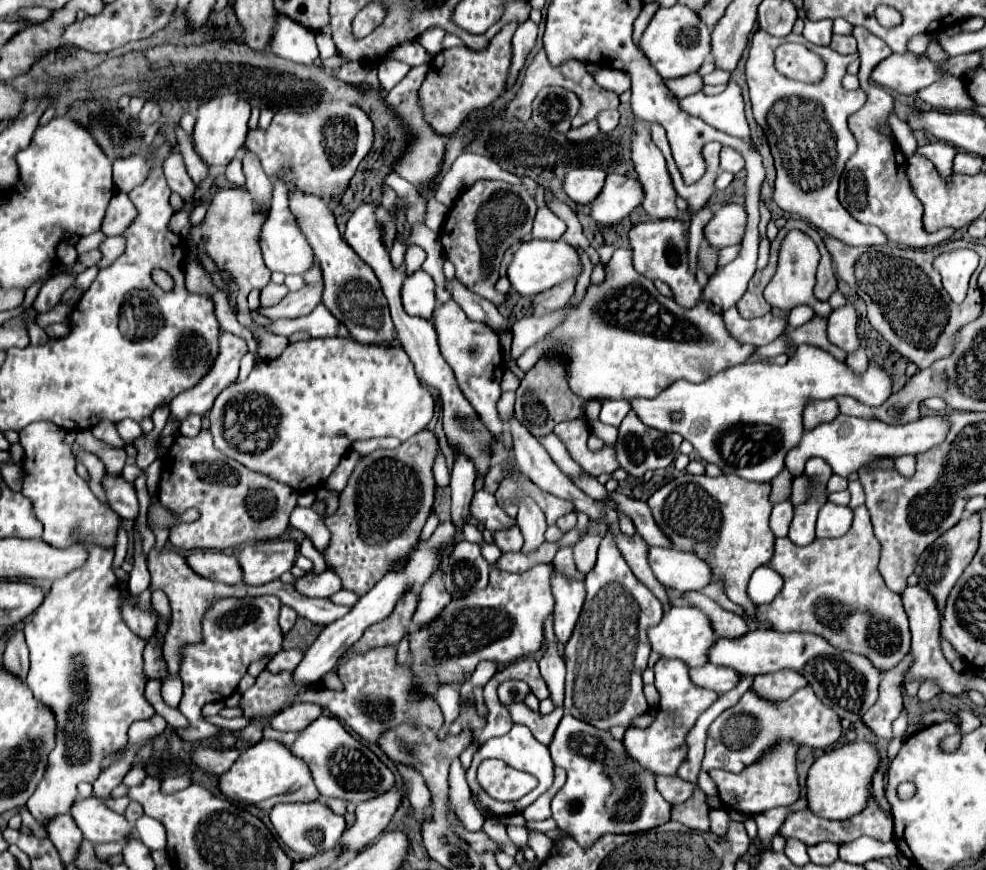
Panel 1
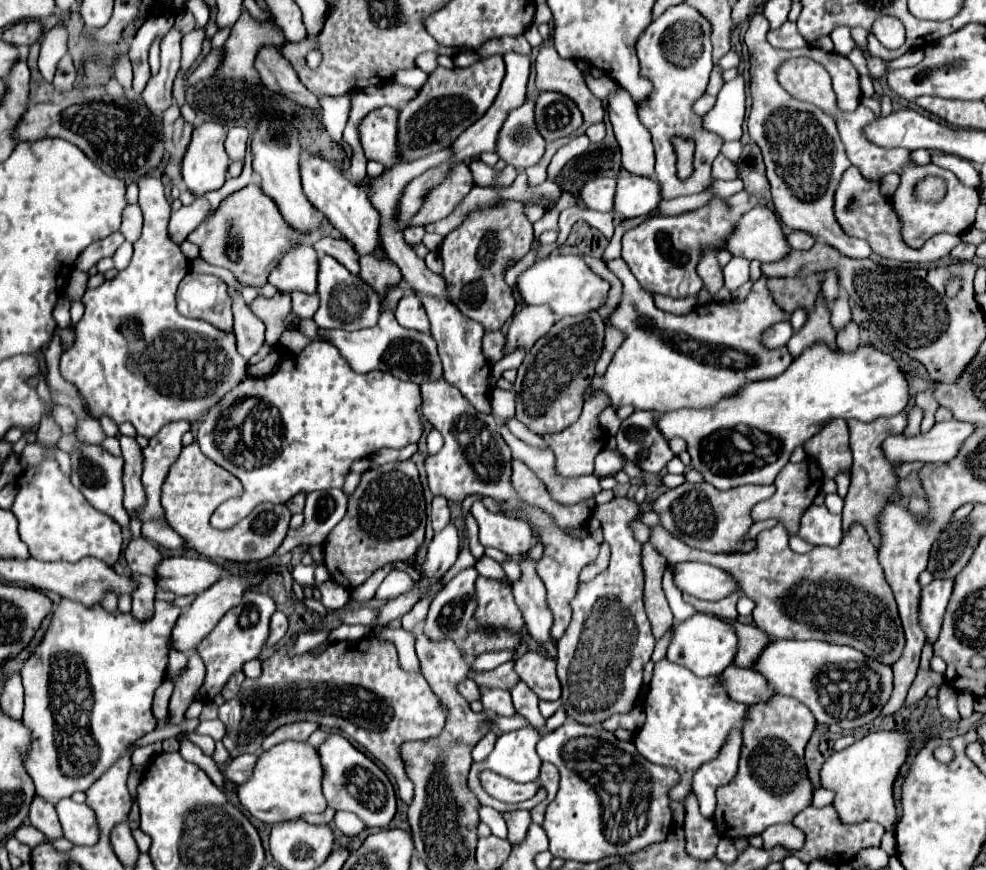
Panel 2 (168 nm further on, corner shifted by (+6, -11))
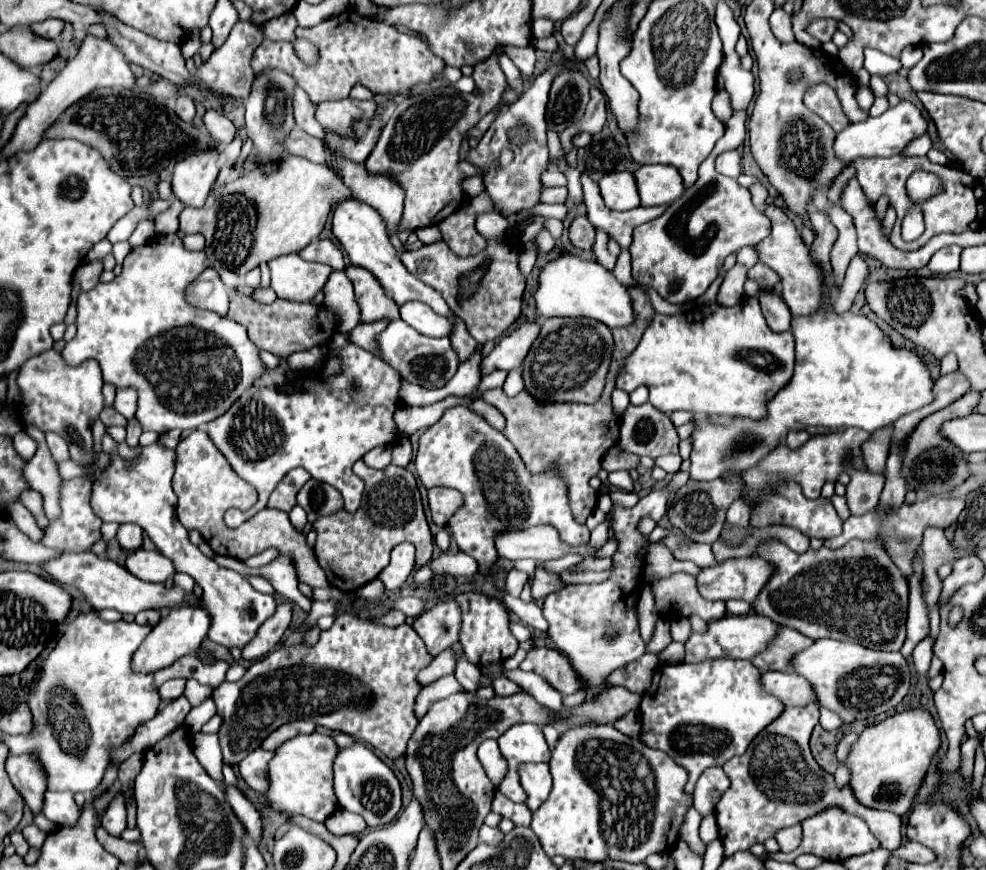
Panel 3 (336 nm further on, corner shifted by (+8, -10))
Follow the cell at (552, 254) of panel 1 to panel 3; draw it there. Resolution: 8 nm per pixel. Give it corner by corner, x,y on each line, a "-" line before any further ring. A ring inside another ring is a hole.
564,255
544,267
538,279
540,287
536,291
538,315
548,317
590,317
604,323
610,329
628,327
636,321
632,309
632,297
628,289
600,263
582,261
572,255

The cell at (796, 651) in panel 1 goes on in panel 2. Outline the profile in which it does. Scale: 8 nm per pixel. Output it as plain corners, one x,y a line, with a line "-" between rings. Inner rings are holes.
778,640
762,650
762,654
752,664
752,670
762,674
774,692
798,698
802,704
806,704
812,710
816,722
838,724
842,730
854,730
854,728
870,724
880,714
882,706
888,702
890,692
892,692
890,666
870,660
862,652
850,646
838,646
830,642
818,642
818,640
808,640
808,642
806,640

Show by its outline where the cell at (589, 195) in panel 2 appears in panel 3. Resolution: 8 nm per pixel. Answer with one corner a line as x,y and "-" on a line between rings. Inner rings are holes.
632,171
608,173
598,181
598,185
606,207
614,211
628,211
640,205
640,195
636,191
636,177

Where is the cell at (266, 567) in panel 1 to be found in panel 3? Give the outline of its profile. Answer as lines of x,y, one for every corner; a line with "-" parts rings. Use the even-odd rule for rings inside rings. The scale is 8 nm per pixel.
182,607
172,609
158,625
148,633
144,643
136,649
136,655
132,657
132,669
140,675
152,675
168,665
172,665
176,659
184,655
194,655
200,649
202,639
206,637
210,627
210,617
202,607

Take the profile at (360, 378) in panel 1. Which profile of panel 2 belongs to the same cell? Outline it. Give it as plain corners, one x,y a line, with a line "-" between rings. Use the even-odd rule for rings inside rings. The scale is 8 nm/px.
310,342
302,352
286,356
278,368
264,378
248,376
234,386
202,418
196,442
204,456
234,474
242,486
242,498
230,498
212,514
214,528
230,528
248,516
260,502
286,504
296,494
342,488
344,476
354,460
374,454
380,448
404,448
416,444
424,432
424,420
418,412
422,398
414,382
398,380
390,372
356,374
338,350
328,342

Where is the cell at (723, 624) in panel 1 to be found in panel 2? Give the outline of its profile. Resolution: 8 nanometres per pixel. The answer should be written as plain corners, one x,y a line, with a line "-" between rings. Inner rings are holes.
732,622
732,628
738,636
738,652
736,652
732,664
742,666
742,668
750,668
754,664
756,656
760,656
762,648
768,644
768,638
756,626

